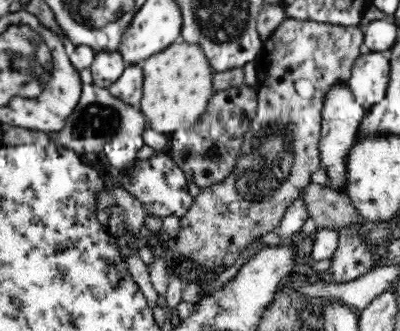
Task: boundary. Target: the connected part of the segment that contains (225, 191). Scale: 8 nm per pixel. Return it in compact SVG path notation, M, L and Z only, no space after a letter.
M289 16L288 19L283 20L281 24L263 41L261 52L255 58L255 68L257 70L257 82L256 91L258 104L256 113L254 114L253 120L249 123L249 130L243 137L241 145L240 155L238 156L236 166L236 172L229 173L221 182L215 185L208 186L201 190L201 192L194 198L193 204L189 206L187 212L180 217L180 229L177 236L178 250L184 254L185 257L198 262L198 264L204 266L223 266L227 267L251 244L251 240L259 238L268 232L277 230L279 223L287 208L293 204L294 200L297 200L301 196L302 190L312 182L311 173L315 172L320 166L320 152L319 152L319 139L320 139L320 128L322 123L321 110L324 106L327 92L329 92L329 86L342 82L348 84L348 80L351 78L351 69L354 62L363 53L363 41L364 31L361 26L341 26L341 25L330 25L329 23L322 23L317 21L304 21Z

